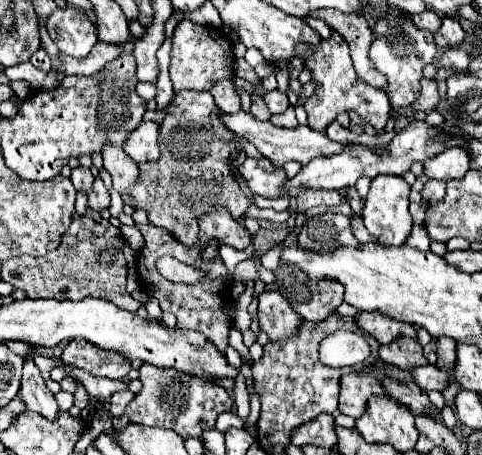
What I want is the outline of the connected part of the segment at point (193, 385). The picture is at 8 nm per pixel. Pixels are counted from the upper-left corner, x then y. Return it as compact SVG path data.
M146 363L140 367L140 381L144 383L142 391L134 397L122 417L112 419L114 429L122 429L126 423L140 423L148 427L174 429L182 437L200 437L202 431L214 429L216 417L220 413L230 411L232 407L232 399L226 389L212 385L196 375L160 369Z

